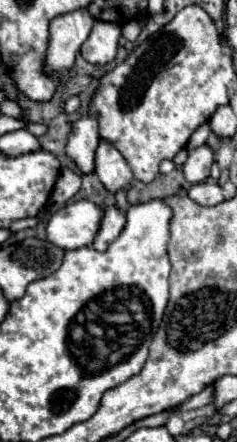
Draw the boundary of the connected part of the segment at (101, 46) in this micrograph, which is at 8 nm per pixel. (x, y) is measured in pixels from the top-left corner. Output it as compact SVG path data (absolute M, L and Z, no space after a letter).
M96 21L88 39L82 43L80 53L84 61L92 65L106 65L116 57L118 39L120 39L120 25Z

